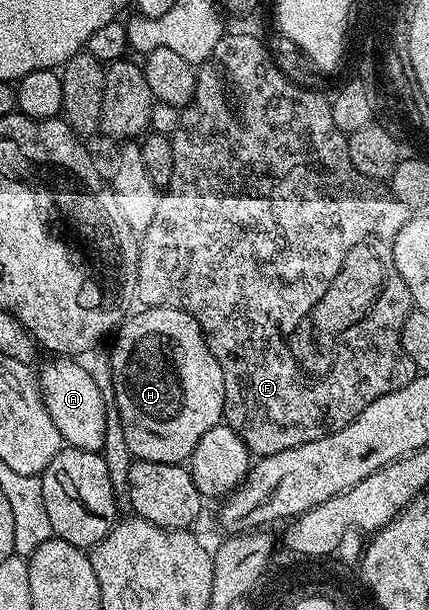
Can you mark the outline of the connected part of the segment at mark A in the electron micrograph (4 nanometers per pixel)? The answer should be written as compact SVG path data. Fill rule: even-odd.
M57 356L39 370L41 399L45 401L47 412L51 412L51 420L55 420L55 428L59 428L59 436L66 447L75 450L95 450L104 448L104 433L107 420L104 414L104 400L99 387L91 380L90 373L79 368L79 364L69 356Z

